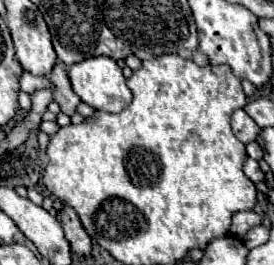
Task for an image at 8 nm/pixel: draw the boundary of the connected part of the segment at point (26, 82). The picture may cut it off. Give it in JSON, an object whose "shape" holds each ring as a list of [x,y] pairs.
{"shape":[[[22,73],[20,75],[20,89],[26,91],[26,93],[32,93],[36,89],[42,89],[42,87],[50,87],[52,83],[46,79],[46,77],[36,77],[32,73]]]}

